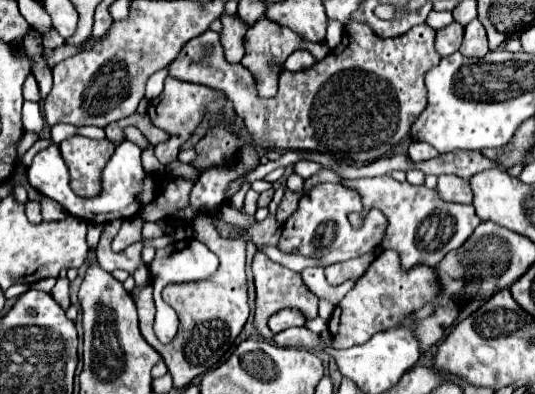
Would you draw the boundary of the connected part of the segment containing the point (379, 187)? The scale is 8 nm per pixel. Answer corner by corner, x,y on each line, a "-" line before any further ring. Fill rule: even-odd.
391,175
373,179
353,179
343,183
349,189
357,189
363,197
365,209
377,207
389,221
389,231
383,239
383,249
395,249
401,257
401,265
411,269
413,265
437,265
445,253
457,249
481,223
473,205
447,203
435,189
415,187
411,183
399,183

